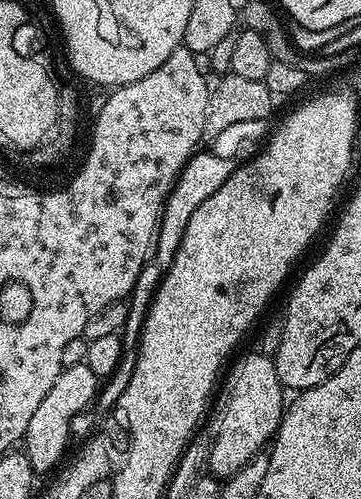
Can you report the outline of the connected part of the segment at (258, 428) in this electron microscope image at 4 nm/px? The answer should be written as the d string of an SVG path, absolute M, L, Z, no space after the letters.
M261 351L239 357L228 366L230 377L221 397L221 418L209 445L208 472L218 479L235 475L235 471L272 442L287 408L287 393L277 374L274 358Z

